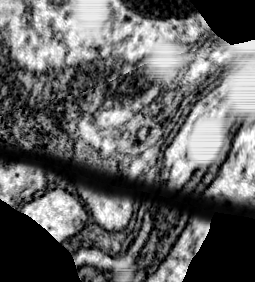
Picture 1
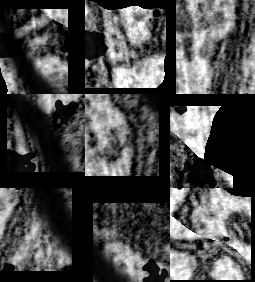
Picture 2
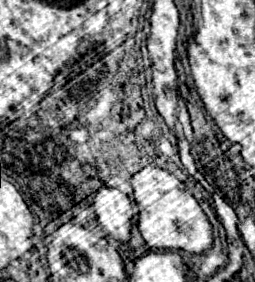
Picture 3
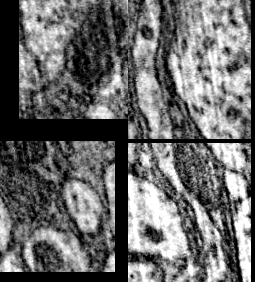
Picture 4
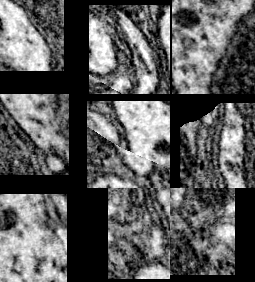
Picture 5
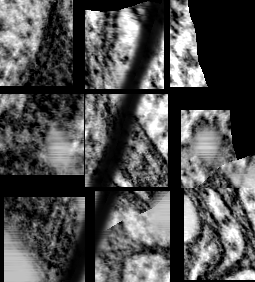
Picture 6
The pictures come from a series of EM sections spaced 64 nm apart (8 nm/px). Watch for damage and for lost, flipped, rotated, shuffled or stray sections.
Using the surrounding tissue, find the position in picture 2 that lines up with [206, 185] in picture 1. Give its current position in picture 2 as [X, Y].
[128, 159]

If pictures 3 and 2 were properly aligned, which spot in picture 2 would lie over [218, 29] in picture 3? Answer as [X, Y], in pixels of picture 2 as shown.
[207, 42]

